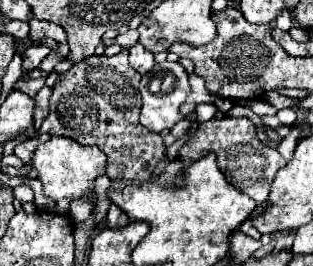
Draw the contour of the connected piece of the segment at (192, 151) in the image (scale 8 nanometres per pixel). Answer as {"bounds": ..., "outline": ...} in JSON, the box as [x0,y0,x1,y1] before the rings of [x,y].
{"bounds":[177,118,285,204],"outline":[[[211,118],[209,122],[199,124],[197,132],[181,146],[177,156],[187,166],[195,160],[201,160],[209,152],[217,156],[217,166],[225,174],[227,182],[249,198],[253,198],[257,204],[269,198],[271,180],[275,178],[275,172],[285,166],[285,160],[277,152],[277,148],[267,148],[257,138],[253,122],[247,118]]]}

